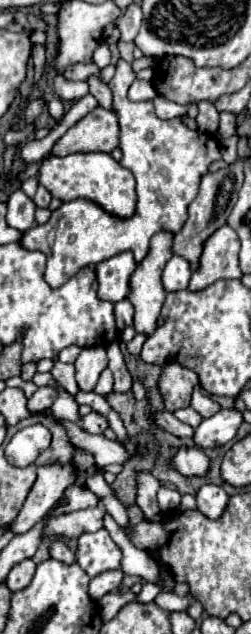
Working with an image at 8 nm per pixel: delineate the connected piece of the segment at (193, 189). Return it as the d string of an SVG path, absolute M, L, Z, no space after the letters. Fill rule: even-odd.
M120 58L116 62L116 74L108 86L114 94L114 110L120 122L120 164L134 172L136 178L136 214L122 220L104 212L90 200L72 200L54 210L46 224L24 232L20 246L26 250L40 250L48 258L44 280L50 288L60 288L80 268L94 266L126 250L132 250L136 262L140 262L148 254L152 234L160 230L170 230L174 234L180 232L186 222L188 206L198 194L202 176L214 160L220 160L220 146L214 136L190 130L180 118L160 120L154 114L152 102L130 102L126 92L134 80L136 74L132 66Z

